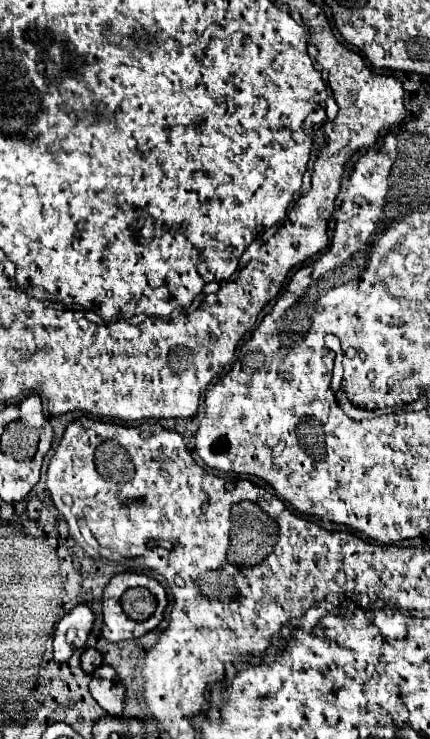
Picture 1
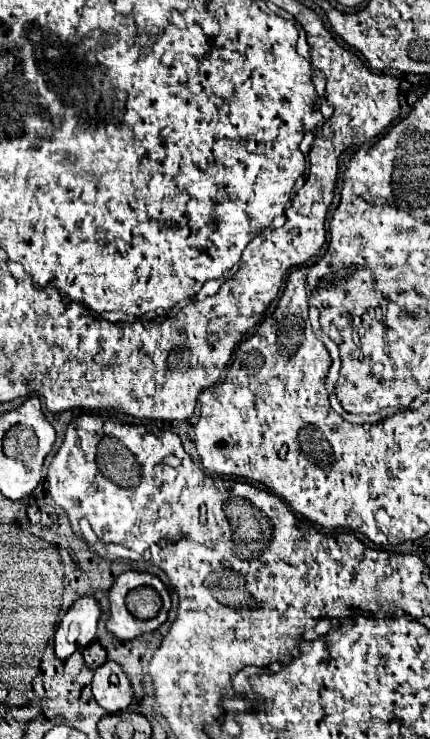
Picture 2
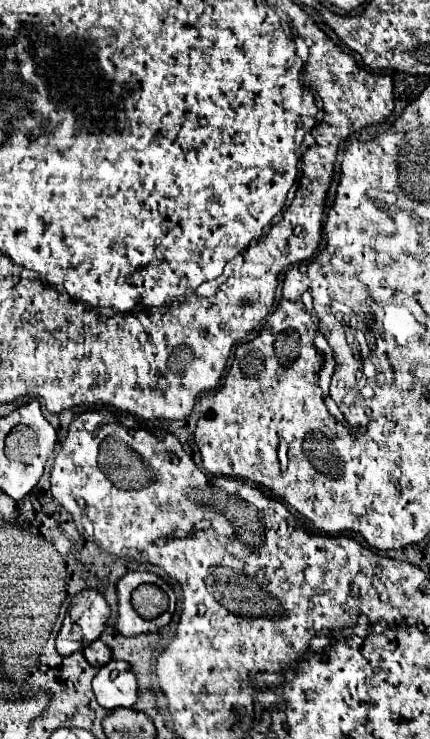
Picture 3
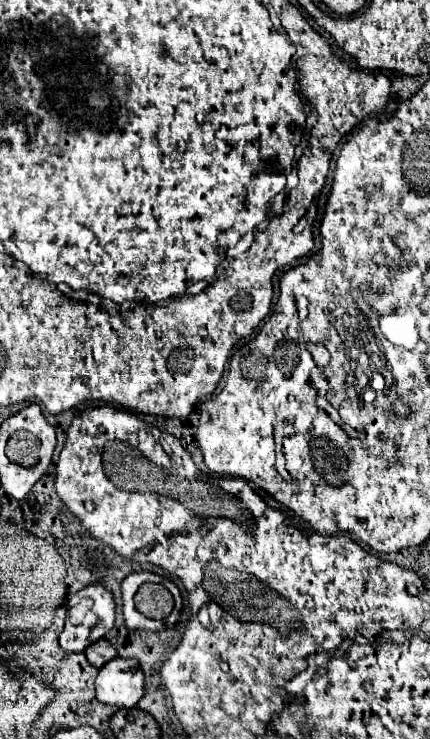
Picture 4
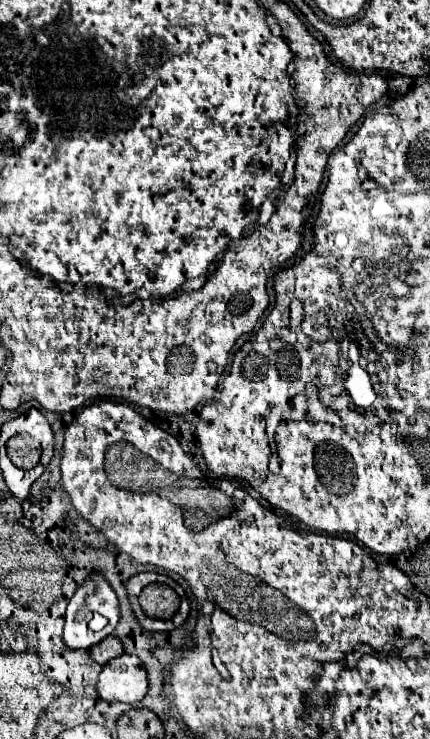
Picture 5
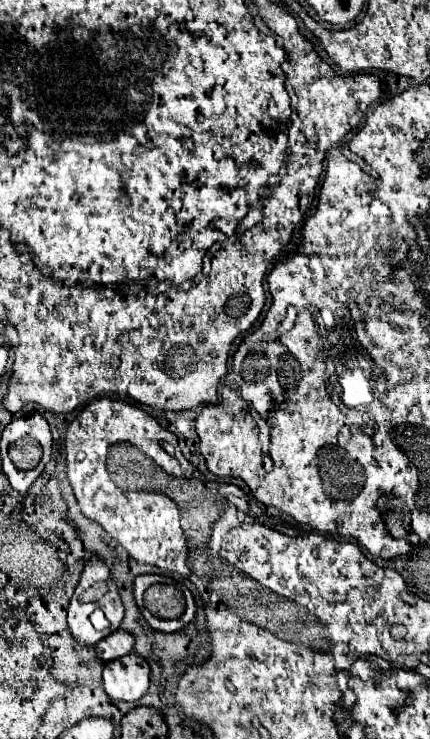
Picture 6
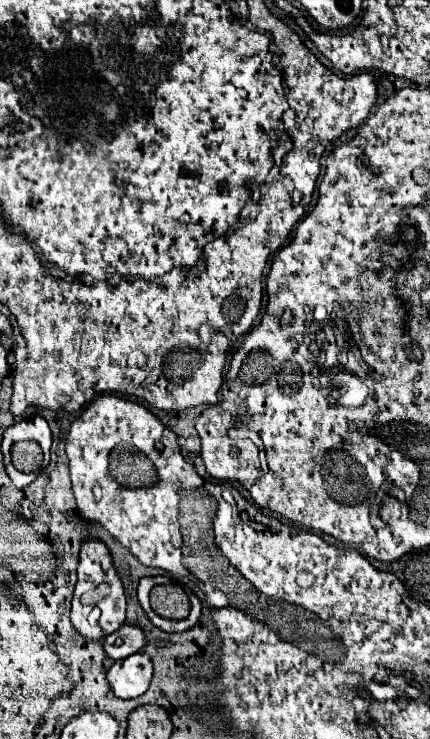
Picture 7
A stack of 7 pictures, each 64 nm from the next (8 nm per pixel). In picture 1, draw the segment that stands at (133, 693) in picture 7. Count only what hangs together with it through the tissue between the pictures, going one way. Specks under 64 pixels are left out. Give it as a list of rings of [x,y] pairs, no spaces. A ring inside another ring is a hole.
[[[102,664],[100,668],[96,668],[96,672],[92,674],[90,692],[92,692],[92,698],[100,704],[104,712],[108,712],[110,716],[122,714],[124,686],[116,680],[116,672],[112,666]]]

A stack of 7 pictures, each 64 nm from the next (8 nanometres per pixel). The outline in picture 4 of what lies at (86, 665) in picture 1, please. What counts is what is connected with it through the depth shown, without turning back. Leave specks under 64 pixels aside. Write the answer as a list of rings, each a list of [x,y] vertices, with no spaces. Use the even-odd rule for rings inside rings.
[[[102,638],[102,640],[98,640],[96,644],[88,646],[88,648],[84,650],[84,654],[86,654],[86,658],[88,658],[90,664],[94,664],[96,668],[102,668],[108,660],[116,658],[116,648],[114,648],[108,640]]]

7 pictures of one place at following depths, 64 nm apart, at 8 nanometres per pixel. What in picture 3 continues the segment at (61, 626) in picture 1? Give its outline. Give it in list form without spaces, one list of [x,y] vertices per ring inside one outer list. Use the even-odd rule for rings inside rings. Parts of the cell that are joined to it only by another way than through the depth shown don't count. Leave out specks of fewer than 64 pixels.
[[[94,590],[80,592],[72,604],[72,610],[82,610],[78,618],[64,618],[64,624],[56,638],[56,650],[60,656],[70,656],[76,650],[84,650],[88,644],[92,644],[100,632],[104,630],[104,624],[108,622],[110,608],[102,594]]]

